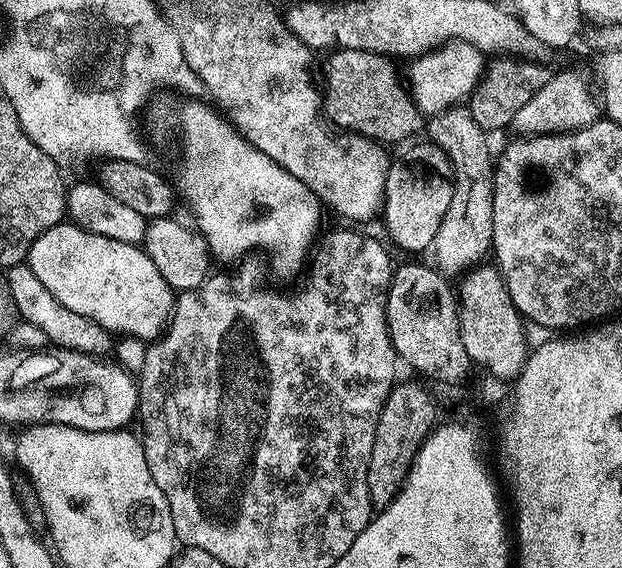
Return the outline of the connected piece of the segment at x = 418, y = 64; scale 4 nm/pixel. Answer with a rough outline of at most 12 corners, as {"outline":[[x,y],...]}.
{"outline":[[448,41],[416,56],[408,94],[432,117],[468,100],[486,60]]}

